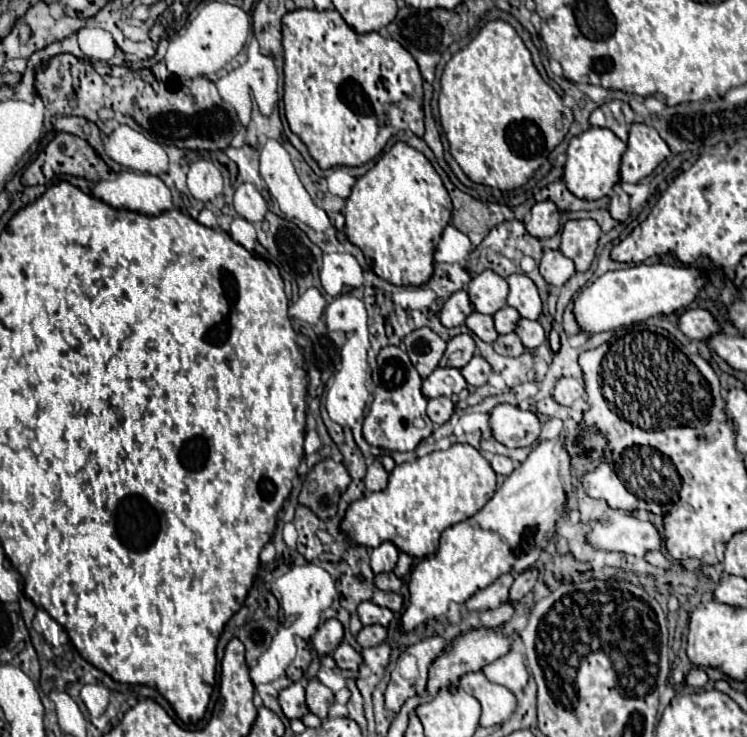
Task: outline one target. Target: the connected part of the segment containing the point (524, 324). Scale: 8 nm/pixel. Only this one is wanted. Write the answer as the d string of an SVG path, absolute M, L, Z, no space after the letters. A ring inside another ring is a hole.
M521 318L517 322L517 328L515 328L517 336L521 338L523 346L529 348L529 350L535 350L537 346L541 346L545 342L545 332L543 332L543 326L535 320L527 320L527 318Z

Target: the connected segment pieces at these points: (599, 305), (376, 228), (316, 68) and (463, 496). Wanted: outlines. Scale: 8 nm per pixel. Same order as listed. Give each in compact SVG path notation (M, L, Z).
M639 264L613 272L605 272L593 284L583 288L573 300L573 314L587 334L599 334L627 326L633 322L643 322L655 314L671 314L689 306L703 286L703 276L693 268L677 268L665 264Z
M395 142L391 150L381 154L375 166L355 182L349 198L345 200L343 216L349 242L363 250L371 270L377 276L395 286L419 286L433 274L433 252L443 228L451 220L451 198L431 162L409 144Z
M293 10L287 12L283 16L283 50L285 50L285 64L283 64L283 72L285 72L285 114L287 114L287 122L291 126L291 132L297 134L301 138L301 142L307 146L311 158L325 170L325 168L333 168L333 166L361 166L369 160L373 160L375 156L381 154L381 150L385 148L385 144L389 142L391 136L395 136L399 130L407 130L411 128L411 132L415 136L423 136L423 108L421 108L421 100L423 100L423 88L421 88L421 74L419 74L419 66L413 60L413 56L393 38L383 38L377 32L369 32L369 34L357 34L355 30L351 30L345 20L341 18L341 14L337 10Z
M453 444L447 450L431 452L423 458L415 458L413 462L399 464L393 468L389 476L391 482L387 484L385 490L367 492L363 498L351 502L351 506L347 508L347 514L341 522L341 532L347 534L353 546L377 548L383 542L393 542L401 552L413 558L429 556L437 550L439 536L445 528L477 514L495 492L495 472L491 464L469 444Z

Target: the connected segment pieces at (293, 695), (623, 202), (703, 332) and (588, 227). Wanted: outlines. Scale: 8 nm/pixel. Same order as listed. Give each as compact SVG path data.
M295 682L295 684L291 684L289 688L285 688L285 690L281 690L281 694L279 694L279 704L281 704L281 708L283 708L283 714L291 720L291 718L303 718L307 712L309 712L309 708L307 708L307 704L305 704L305 690L303 690L303 686L299 684L299 682Z
M619 182L613 186L609 198L611 198L611 204L609 204L611 216L613 216L615 220L623 222L623 220L629 216L629 196L627 196L627 192L623 192L623 188L621 188Z
M701 308L685 310L679 316L677 326L691 340L703 340L703 338L709 338L711 334L719 332L719 326L717 326L715 318L707 310L701 310Z
M569 220L561 232L561 252L575 262L579 272L587 272L595 256L601 228L595 220Z

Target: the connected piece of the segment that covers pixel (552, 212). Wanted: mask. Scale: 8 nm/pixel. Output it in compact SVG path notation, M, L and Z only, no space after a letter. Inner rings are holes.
M537 202L529 218L525 220L525 228L535 238L551 238L559 230L559 210L553 202Z

